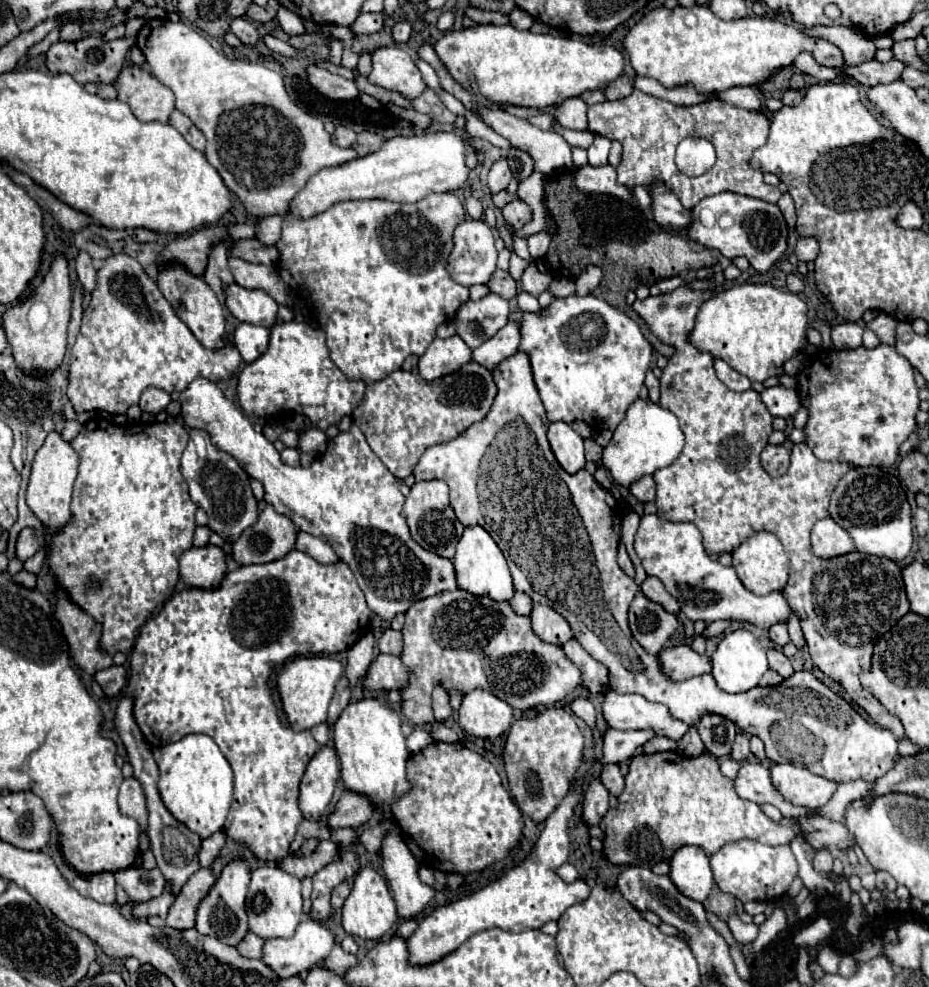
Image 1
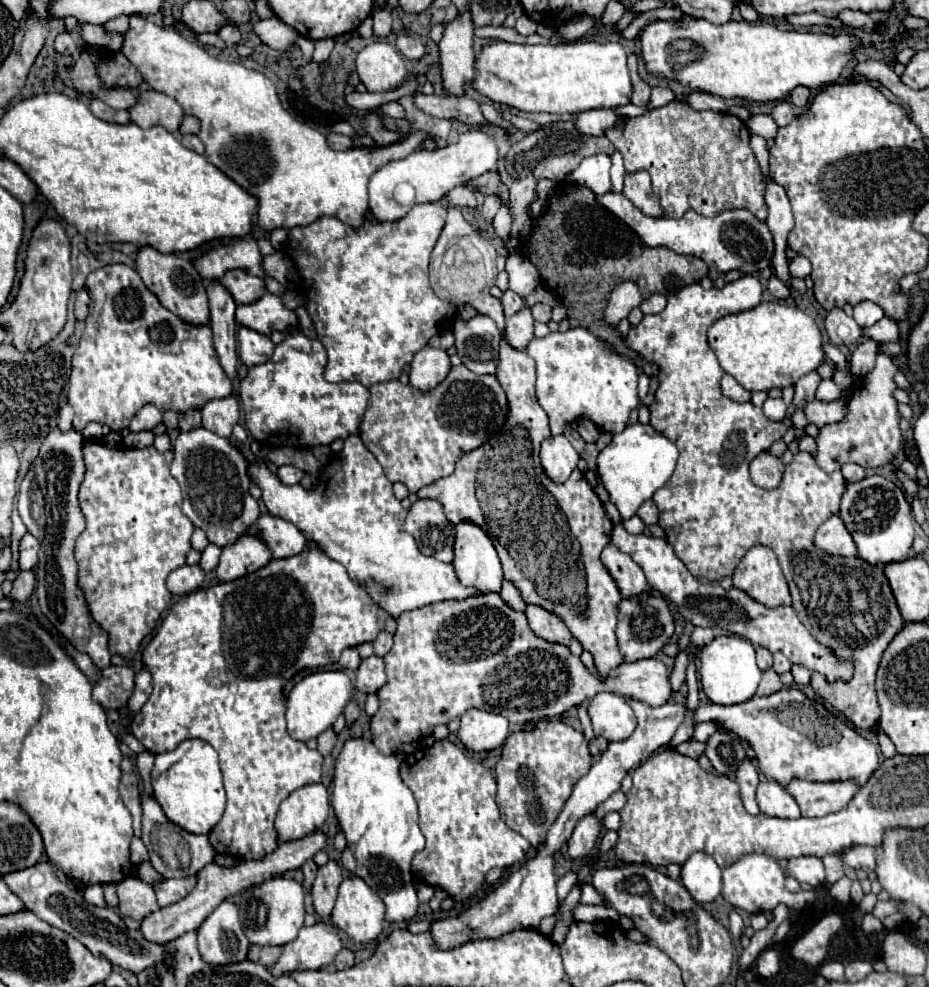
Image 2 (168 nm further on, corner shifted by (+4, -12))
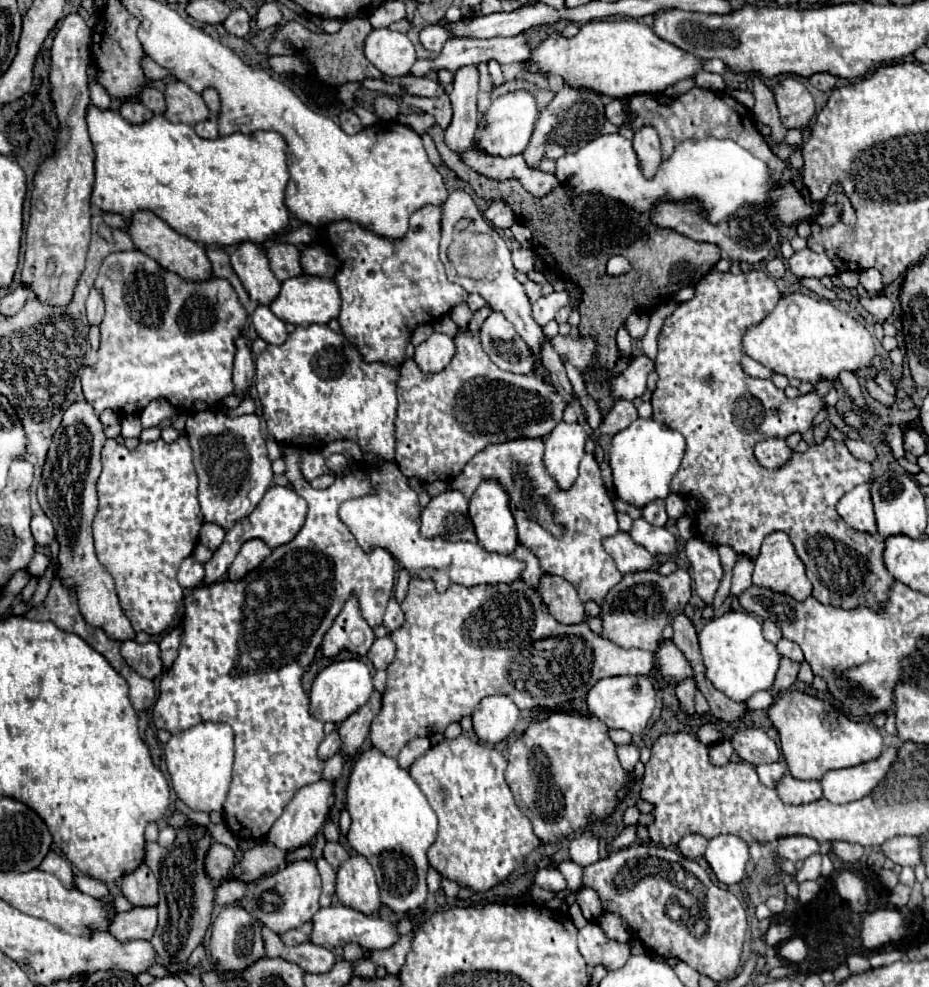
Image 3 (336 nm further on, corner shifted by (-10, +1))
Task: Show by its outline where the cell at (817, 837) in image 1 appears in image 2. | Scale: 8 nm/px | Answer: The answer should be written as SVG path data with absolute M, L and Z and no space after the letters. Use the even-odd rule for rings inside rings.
M849 847L849 851L841 851L841 861L853 869L863 869L865 873L875 869L875 849L873 847Z

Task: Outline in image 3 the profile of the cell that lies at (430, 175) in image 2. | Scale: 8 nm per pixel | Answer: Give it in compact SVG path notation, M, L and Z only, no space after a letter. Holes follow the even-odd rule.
M513 90L513 92L507 92L503 96L495 98L493 104L489 106L489 110L479 120L479 126L475 132L477 148L485 150L491 156L503 156L503 158L521 154L533 134L537 116L539 116L539 110L537 110L535 96L527 90Z

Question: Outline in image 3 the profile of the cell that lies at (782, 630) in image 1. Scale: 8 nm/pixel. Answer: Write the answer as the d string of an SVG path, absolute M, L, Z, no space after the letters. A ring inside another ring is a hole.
M781 638L781 640L777 642L777 650L779 650L781 656L787 656L787 658L791 658L791 660L795 660L795 662L803 662L803 652L801 652L801 648L799 648L797 644L785 640L785 638Z

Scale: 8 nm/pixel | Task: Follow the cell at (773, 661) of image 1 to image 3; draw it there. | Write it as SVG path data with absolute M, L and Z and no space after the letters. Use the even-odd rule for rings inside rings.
M763 620L763 636L765 636L767 640L771 640L773 644L777 644L777 642L781 640L781 630L779 630L773 622Z

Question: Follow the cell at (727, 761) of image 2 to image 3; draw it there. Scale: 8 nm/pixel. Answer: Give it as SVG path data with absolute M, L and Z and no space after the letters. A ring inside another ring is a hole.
M739 728L731 744L739 758L753 766L763 762L777 762L781 758L777 744L759 728Z

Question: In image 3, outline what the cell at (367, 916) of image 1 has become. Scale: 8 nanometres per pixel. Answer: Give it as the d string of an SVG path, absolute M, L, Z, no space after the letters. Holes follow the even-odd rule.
M361 854L349 856L339 866L337 898L343 906L351 906L363 914L375 914L381 908L373 868Z

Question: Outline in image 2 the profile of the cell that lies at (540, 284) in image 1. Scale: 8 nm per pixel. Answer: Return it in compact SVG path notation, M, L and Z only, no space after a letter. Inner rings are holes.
M535 303L535 305L531 307L531 311L533 311L533 319L535 319L535 321L547 323L547 321L551 319L551 309L549 309L547 305L543 305L543 303Z

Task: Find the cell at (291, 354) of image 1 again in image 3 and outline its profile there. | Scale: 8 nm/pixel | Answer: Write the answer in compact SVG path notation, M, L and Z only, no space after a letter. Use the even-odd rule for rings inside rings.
M309 324L305 326L297 326L285 344L281 346L273 346L269 344L257 358L255 358L255 388L261 400L261 408L263 408L263 416L267 420L267 428L269 428L269 436L281 444L281 446L297 446L297 448L309 448L309 450L321 450L325 444L335 442L335 440L353 440L361 446L361 450L367 450L375 456L379 456L385 462L393 462L395 460L395 418L397 418L397 378L399 378L399 364L383 364L383 362L365 362L359 348L353 346L343 334L333 332L329 326L321 326L321 324Z

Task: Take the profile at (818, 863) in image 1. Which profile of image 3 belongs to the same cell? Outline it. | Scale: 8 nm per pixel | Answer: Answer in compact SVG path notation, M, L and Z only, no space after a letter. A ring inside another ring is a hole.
M795 834L795 836L787 836L787 838L779 838L777 852L781 856L785 856L787 860L799 862L799 860L805 860L807 856L811 856L813 852L819 852L819 842L815 842L815 838Z

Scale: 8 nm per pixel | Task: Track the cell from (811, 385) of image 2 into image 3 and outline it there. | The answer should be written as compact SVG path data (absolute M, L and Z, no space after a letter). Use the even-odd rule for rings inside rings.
M715 270L695 286L695 298L679 304L677 310L665 320L659 334L659 352L655 358L659 380L651 396L651 418L671 426L673 430L679 430L687 444L681 466L671 480L671 490L679 496L695 496L703 500L705 510L697 514L695 524L697 538L703 538L713 546L729 544L737 554L757 558L763 538L781 530L791 536L791 542L807 568L807 576L813 582L813 596L819 602L839 608L879 608L887 602L887 590L893 584L893 578L883 564L883 540L847 526L835 510L839 498L845 492L871 480L871 464L855 458L843 442L833 438L811 446L803 454L793 452L793 456L779 470L763 468L753 456L755 442L767 438L785 438L793 432L803 434L809 430L813 418L819 414L819 410L823 410L823 396L833 388L833 382L817 382L815 392L809 392L803 398L787 398L783 390L779 390L771 380L743 374L743 334L751 326L759 324L775 308L779 298L781 292L777 290L773 278L761 270L741 272L737 276Z

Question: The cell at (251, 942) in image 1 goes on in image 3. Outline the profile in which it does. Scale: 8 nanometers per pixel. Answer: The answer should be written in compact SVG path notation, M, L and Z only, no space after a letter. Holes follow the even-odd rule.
M307 922L301 928L295 928L295 930L289 930L289 932L281 934L281 938L283 938L285 944L291 944L291 946L301 944L301 942L307 942L311 938L311 930L313 930L313 922Z

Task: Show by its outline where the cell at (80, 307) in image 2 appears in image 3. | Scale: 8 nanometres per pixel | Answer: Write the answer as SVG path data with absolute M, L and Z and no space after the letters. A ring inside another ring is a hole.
M91 290L89 298L87 298L87 320L89 324L101 324L103 320L103 314L105 314L105 308L103 308L103 296L99 290Z

